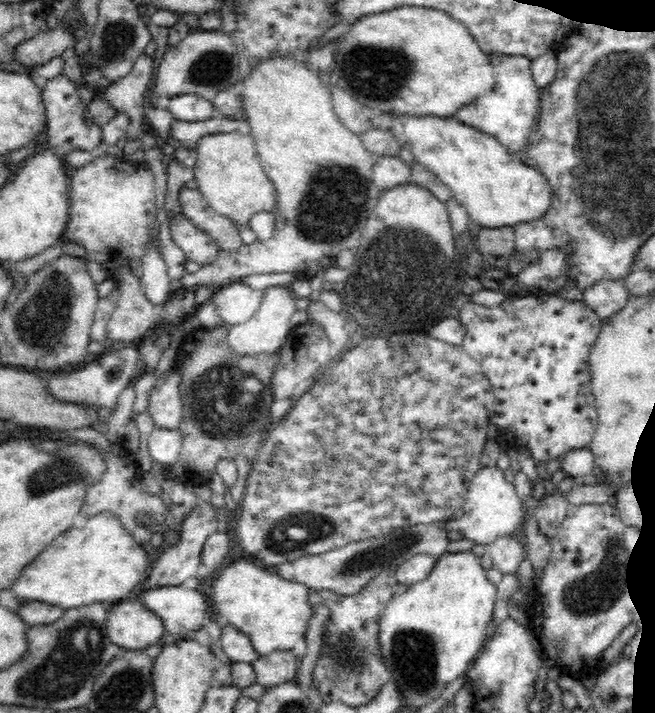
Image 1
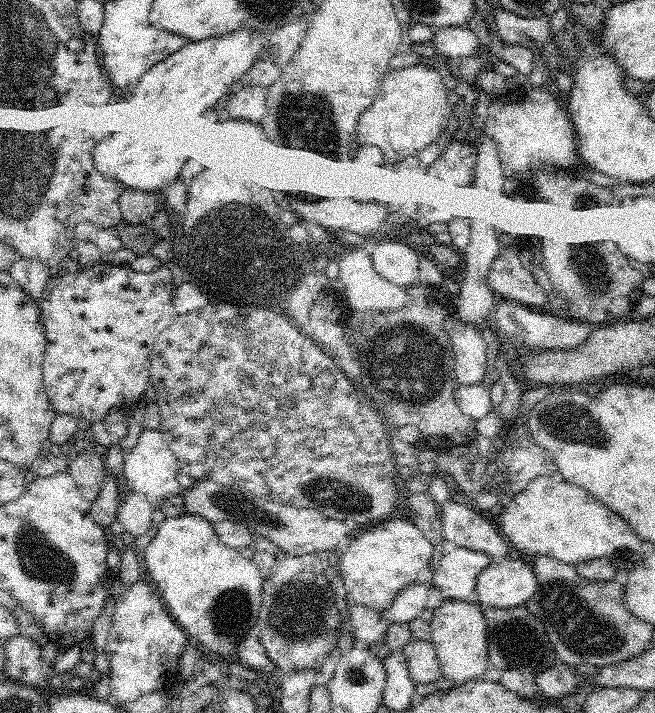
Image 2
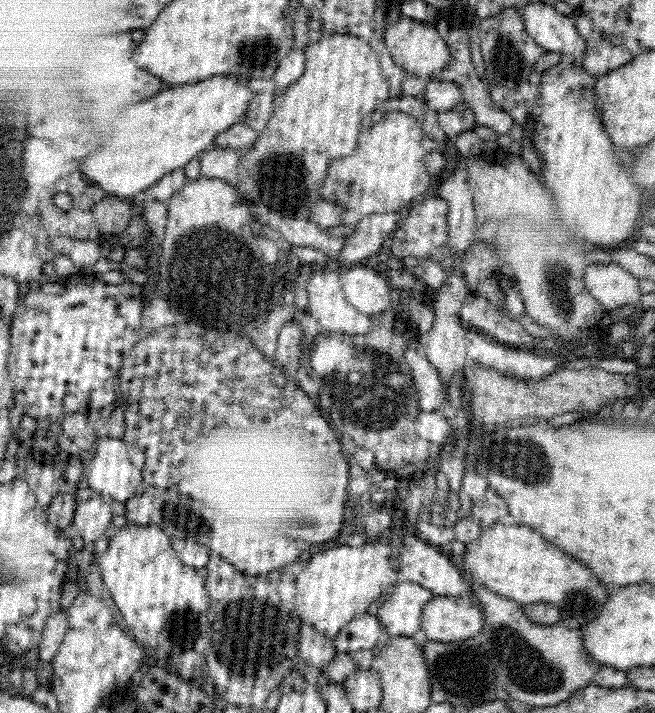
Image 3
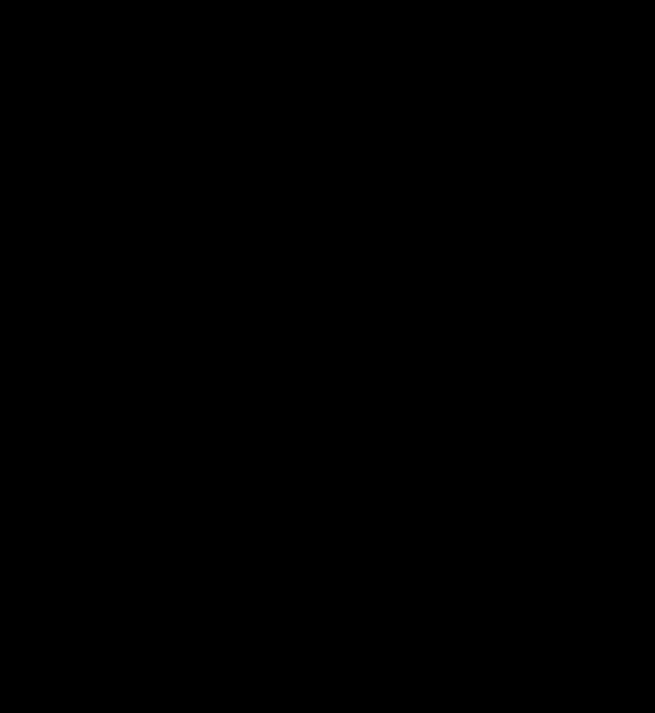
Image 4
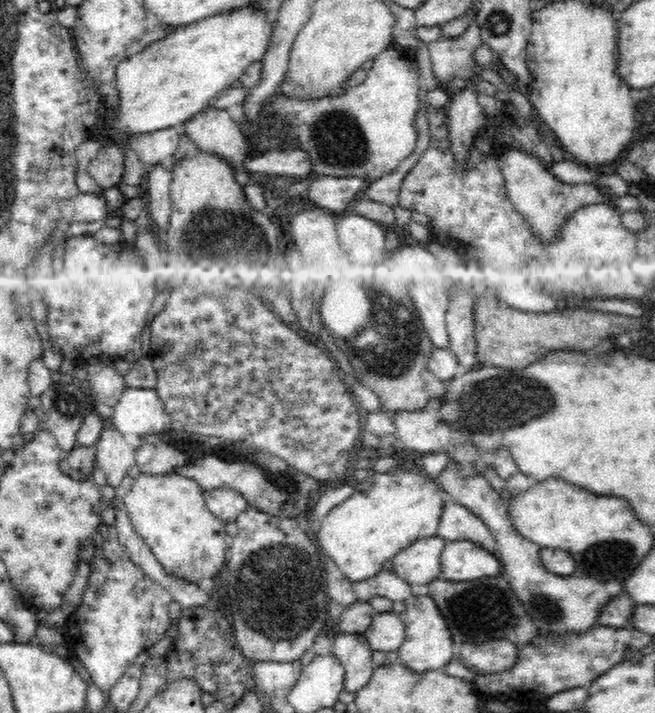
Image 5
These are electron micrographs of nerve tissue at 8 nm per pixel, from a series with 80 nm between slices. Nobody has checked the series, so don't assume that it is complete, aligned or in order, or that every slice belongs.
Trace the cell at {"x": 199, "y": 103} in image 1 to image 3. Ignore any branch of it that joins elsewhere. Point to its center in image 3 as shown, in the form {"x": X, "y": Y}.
{"x": 443, "y": 96}

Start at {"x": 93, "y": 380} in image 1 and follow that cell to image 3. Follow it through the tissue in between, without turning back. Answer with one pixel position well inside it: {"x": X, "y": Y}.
{"x": 480, "y": 349}

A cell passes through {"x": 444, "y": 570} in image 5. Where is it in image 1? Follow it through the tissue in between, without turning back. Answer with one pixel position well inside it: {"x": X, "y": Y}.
{"x": 130, "y": 624}

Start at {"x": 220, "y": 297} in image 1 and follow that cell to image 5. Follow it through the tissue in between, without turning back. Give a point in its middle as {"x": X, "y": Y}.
{"x": 363, "y": 240}

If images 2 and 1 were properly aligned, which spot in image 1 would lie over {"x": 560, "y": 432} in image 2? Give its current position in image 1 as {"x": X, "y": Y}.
{"x": 82, "y": 476}

